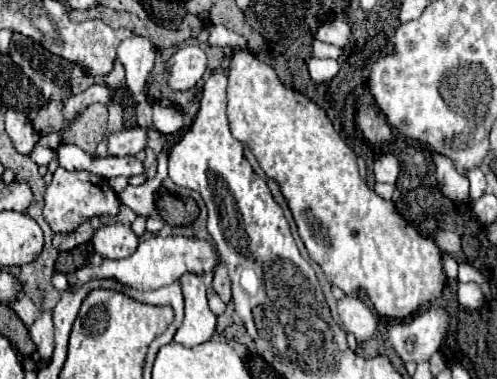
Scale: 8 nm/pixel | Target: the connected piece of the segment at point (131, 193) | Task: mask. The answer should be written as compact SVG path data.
M161 151L158 156L157 175L155 178L140 184L140 186L128 186L124 192L118 194L120 202L132 208L136 214L150 218L156 212L154 192L161 187L162 181L168 177L168 154Z

